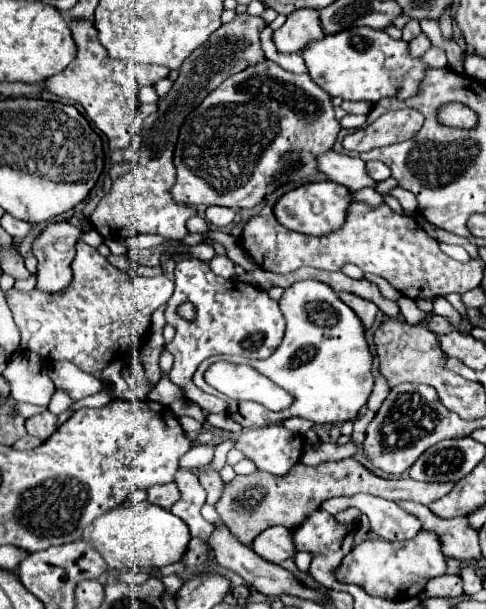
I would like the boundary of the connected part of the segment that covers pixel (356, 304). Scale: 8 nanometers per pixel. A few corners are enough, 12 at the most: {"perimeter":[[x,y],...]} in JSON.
{"perimeter":[[339,293],[365,329],[373,325],[377,307],[353,293]]}

